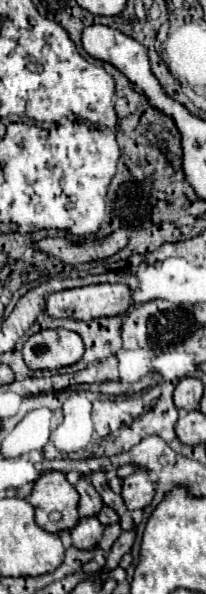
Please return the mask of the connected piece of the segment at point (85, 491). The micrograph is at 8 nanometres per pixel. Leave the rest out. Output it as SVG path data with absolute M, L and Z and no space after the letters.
M80 478L76 484L74 484L76 492L80 494L80 502L78 502L78 514L84 518L84 516L96 516L96 512L100 512L102 508L102 500L98 496L98 492L94 490L94 486L86 480L86 478Z

